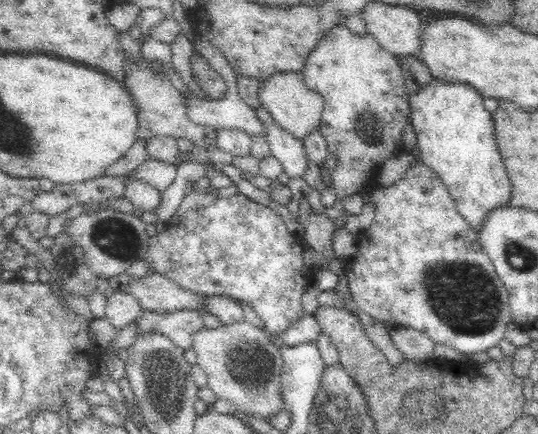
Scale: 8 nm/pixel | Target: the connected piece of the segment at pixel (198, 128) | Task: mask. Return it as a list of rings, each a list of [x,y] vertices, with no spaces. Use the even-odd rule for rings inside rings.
[[[126,55],[123,60],[125,67],[125,78],[121,84],[125,85],[125,89],[129,91],[135,105],[137,105],[137,117],[139,117],[139,130],[137,130],[138,138],[153,138],[153,136],[171,136],[174,139],[187,138],[194,146],[199,148],[211,148],[216,146],[217,140],[216,128],[211,126],[194,123],[187,116],[187,107],[185,107],[185,99],[169,78],[161,73],[155,73],[145,66],[139,66]]]

